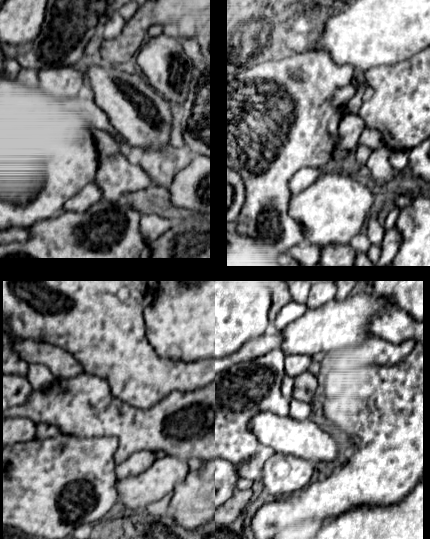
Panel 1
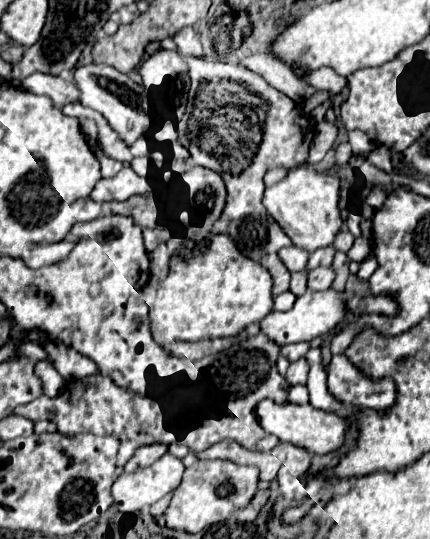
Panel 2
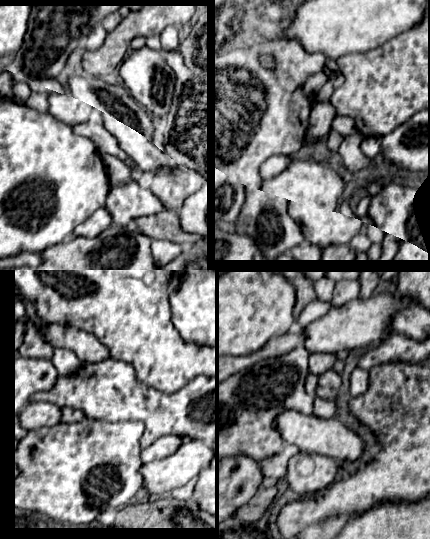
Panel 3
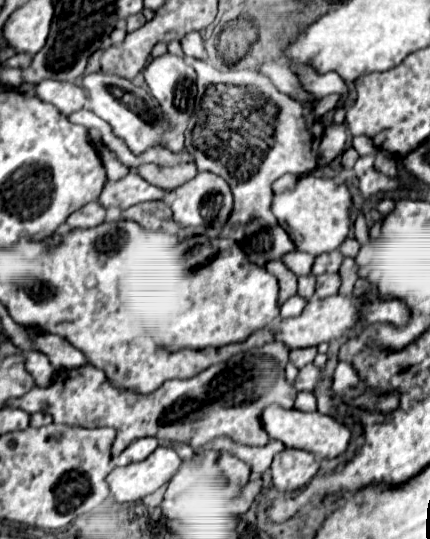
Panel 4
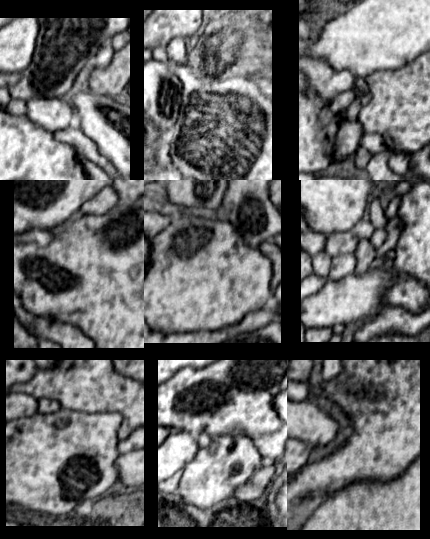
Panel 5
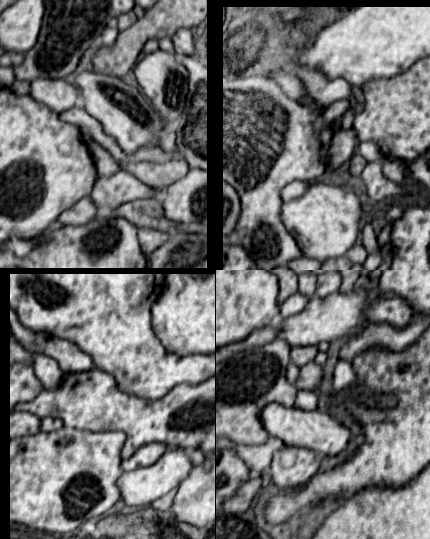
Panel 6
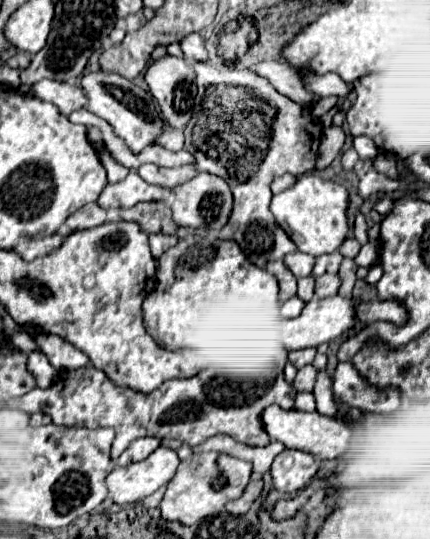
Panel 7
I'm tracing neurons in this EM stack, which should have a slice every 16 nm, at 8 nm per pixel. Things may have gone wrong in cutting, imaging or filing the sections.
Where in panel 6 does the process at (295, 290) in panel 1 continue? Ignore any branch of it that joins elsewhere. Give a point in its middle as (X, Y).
(306, 283)

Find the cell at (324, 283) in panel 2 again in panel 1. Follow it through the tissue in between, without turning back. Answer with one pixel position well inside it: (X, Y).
(320, 294)

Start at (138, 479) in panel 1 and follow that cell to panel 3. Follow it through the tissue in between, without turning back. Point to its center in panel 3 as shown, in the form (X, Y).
(164, 476)

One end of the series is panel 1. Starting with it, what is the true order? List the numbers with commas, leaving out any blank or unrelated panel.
1, 3, 5, 6, 4, 7, 2

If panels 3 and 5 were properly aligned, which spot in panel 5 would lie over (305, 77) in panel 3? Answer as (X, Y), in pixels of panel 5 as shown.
(334, 94)

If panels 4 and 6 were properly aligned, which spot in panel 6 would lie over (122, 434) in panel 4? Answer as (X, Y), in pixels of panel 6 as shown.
(131, 438)

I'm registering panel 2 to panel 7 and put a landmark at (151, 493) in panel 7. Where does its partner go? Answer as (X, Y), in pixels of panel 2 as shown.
(157, 500)

